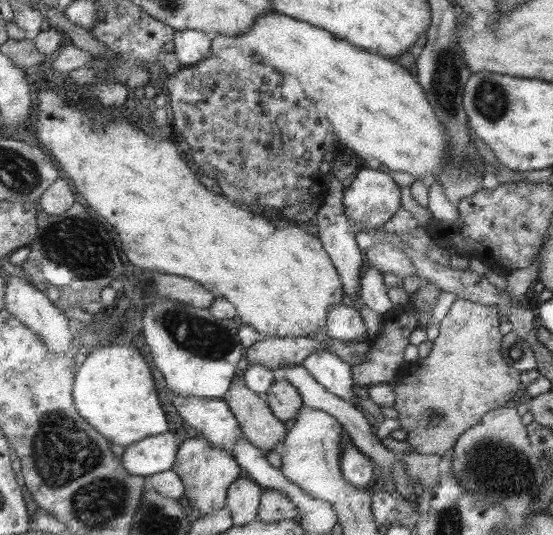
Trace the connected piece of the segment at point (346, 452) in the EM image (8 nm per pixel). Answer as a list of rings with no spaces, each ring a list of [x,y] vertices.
[[[353,444],[345,445],[342,449],[342,476],[357,488],[368,487],[373,479],[373,463]]]

